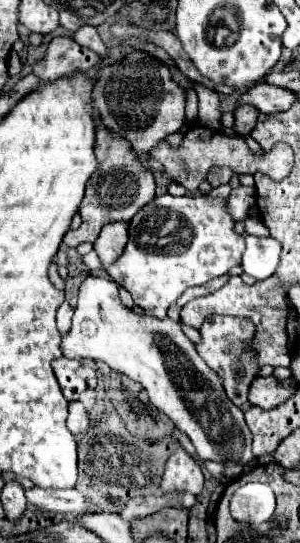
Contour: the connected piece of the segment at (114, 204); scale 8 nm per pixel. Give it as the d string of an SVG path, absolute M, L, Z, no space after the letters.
M99 124L97 128L97 140L95 140L95 152L99 160L97 172L89 178L85 198L81 202L79 214L83 218L83 224L77 230L69 230L63 238L67 246L79 246L81 242L95 242L101 228L109 222L127 222L131 220L149 200L155 198L155 180L147 166L139 162L137 156L133 156L129 144L125 140L119 140L119 136L113 136Z

